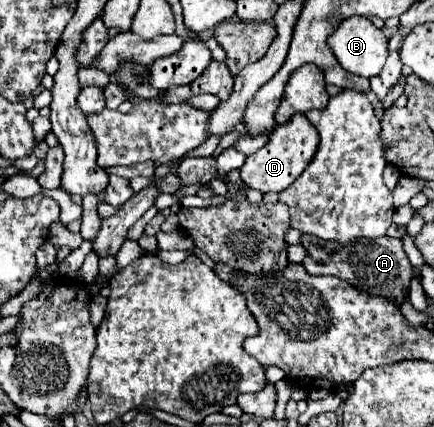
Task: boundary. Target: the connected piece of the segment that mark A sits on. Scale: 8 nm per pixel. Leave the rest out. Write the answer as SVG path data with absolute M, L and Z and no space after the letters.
M303 235L301 245L309 251L309 259L305 259L303 267L309 275L333 275L343 281L353 283L359 291L365 291L373 297L383 297L397 307L405 303L409 297L409 283L413 277L413 267L403 249L401 239L359 239L357 243L345 243L337 247L337 243L321 243L321 239L313 239L313 235Z

